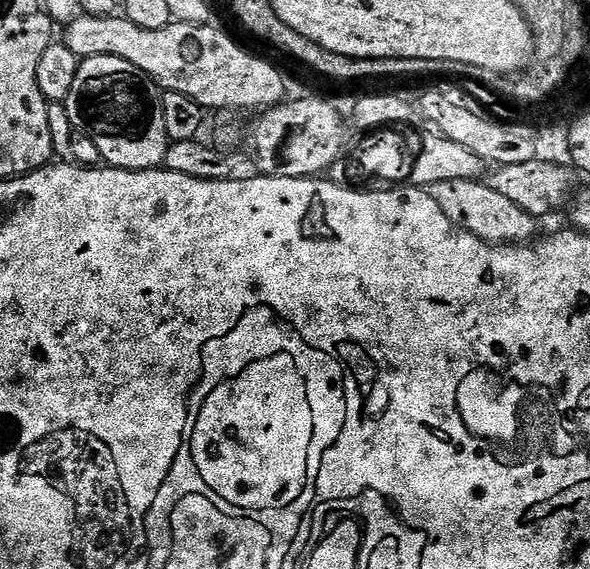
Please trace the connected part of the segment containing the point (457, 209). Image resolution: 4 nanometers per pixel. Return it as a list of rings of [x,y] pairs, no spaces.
[[[442,180],[438,184],[427,187],[428,195],[442,208],[442,212],[461,230],[478,236],[484,242],[493,244],[524,244],[533,237],[538,226],[537,219],[526,213],[514,200],[506,200],[494,192],[483,181],[477,180]]]

